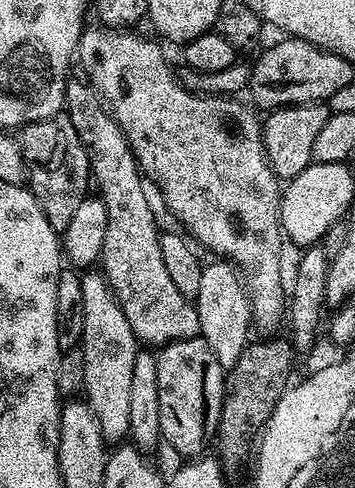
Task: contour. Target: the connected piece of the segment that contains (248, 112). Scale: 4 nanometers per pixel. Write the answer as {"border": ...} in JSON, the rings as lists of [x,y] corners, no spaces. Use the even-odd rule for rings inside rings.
{"border":[[[87,26],[82,32],[76,59],[90,74],[89,82],[125,133],[139,170],[162,190],[163,201],[187,227],[189,238],[202,242],[215,251],[215,256],[229,260],[238,269],[249,294],[253,326],[263,327],[266,333],[277,332],[274,330],[281,323],[283,326],[288,315],[288,291],[282,288],[284,236],[278,221],[280,180],[266,162],[259,112],[253,106],[245,107],[238,97],[193,94],[179,82],[158,44],[128,29],[97,26]]]}

